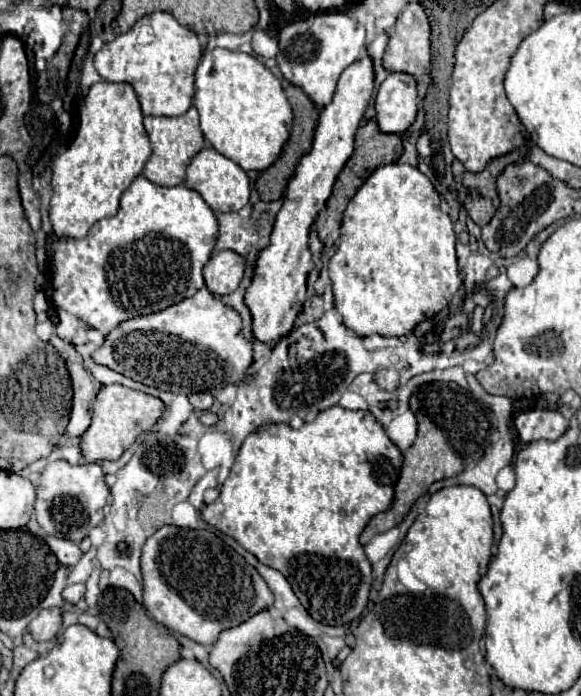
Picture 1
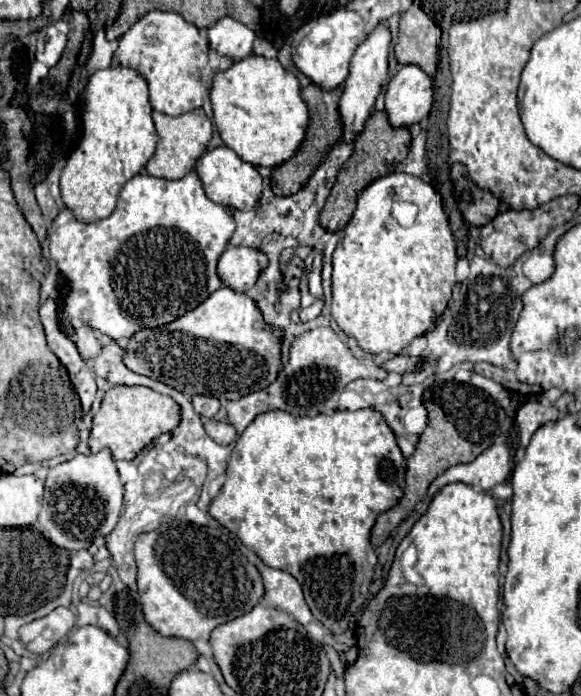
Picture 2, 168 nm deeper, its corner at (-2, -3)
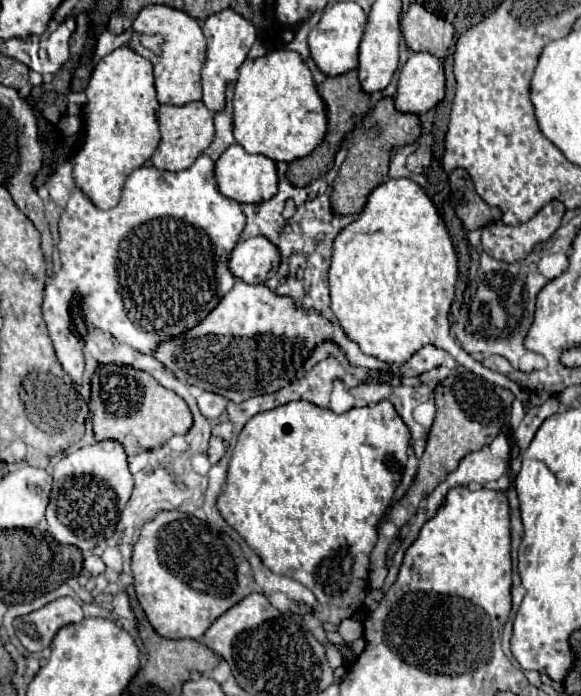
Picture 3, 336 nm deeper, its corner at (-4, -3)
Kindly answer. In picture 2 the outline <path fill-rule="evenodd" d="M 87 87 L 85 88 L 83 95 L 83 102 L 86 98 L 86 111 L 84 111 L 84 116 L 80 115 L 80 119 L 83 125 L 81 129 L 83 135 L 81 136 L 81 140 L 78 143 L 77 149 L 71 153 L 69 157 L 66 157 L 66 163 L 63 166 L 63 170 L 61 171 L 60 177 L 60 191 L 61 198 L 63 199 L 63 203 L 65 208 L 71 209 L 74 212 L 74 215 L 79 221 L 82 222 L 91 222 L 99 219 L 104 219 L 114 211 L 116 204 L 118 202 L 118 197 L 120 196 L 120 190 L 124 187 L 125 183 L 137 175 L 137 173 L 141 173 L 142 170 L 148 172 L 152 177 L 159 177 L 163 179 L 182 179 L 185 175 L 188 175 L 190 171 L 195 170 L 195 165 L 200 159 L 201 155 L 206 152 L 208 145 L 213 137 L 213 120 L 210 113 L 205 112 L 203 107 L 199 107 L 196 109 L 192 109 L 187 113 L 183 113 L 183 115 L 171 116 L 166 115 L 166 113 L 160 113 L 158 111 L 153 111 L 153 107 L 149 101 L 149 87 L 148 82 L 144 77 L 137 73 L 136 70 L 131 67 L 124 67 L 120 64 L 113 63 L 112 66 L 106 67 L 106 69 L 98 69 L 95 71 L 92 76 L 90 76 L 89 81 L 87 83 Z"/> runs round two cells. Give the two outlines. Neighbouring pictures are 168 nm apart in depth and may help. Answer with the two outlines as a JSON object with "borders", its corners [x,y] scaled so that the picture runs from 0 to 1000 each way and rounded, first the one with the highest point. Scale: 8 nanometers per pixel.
{"borders":[[[[194,91],[193,95],[182,96],[182,99],[169,99],[169,102],[164,102],[162,106],[155,109],[150,121],[151,122],[146,126],[143,136],[143,147],[148,141],[148,159],[145,159],[145,167],[138,165],[136,168],[141,175],[139,180],[143,180],[143,184],[139,185],[143,194],[139,195],[133,214],[129,214],[129,217],[126,217],[119,226],[114,226],[115,233],[108,239],[102,261],[105,284],[108,286],[112,299],[122,300],[124,305],[127,305],[129,312],[141,319],[157,319],[179,315],[193,307],[203,290],[207,273],[210,273],[210,269],[213,269],[215,263],[222,257],[227,257],[231,251],[236,251],[236,249],[243,249],[244,244],[250,244],[255,230],[265,224],[272,204],[272,193],[269,191],[267,177],[262,170],[263,154],[256,145],[255,118],[241,108],[241,105],[236,105],[236,102],[225,96],[213,96],[207,92]]],[[[343,154],[306,167],[263,159],[262,170],[272,193],[272,204],[265,224],[255,230],[250,247],[255,247],[262,254],[313,257],[327,246],[336,244],[341,228],[355,218],[361,207],[368,184],[365,168],[361,162],[353,161],[349,154]]]]}

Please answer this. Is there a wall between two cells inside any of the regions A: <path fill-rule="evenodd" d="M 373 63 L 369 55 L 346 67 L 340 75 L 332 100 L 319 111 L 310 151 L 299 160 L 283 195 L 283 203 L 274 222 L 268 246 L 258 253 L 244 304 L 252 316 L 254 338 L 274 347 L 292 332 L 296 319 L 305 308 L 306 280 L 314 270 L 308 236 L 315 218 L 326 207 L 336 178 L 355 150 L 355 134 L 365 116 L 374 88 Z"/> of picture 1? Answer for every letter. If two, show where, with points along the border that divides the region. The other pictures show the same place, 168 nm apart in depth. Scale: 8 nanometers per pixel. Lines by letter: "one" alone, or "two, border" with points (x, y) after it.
A: one

